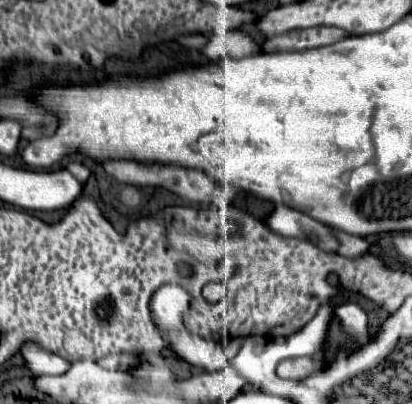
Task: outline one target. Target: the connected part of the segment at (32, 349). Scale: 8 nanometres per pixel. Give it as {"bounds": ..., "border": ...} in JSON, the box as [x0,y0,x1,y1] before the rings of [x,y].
{"bounds":[21,343,71,377],"border":[[[27,343],[23,347],[21,355],[25,357],[27,367],[31,369],[31,373],[35,377],[39,377],[39,375],[61,375],[61,373],[65,373],[71,367],[69,361],[65,361],[59,355],[53,355],[49,351],[43,351],[35,343]]]}

